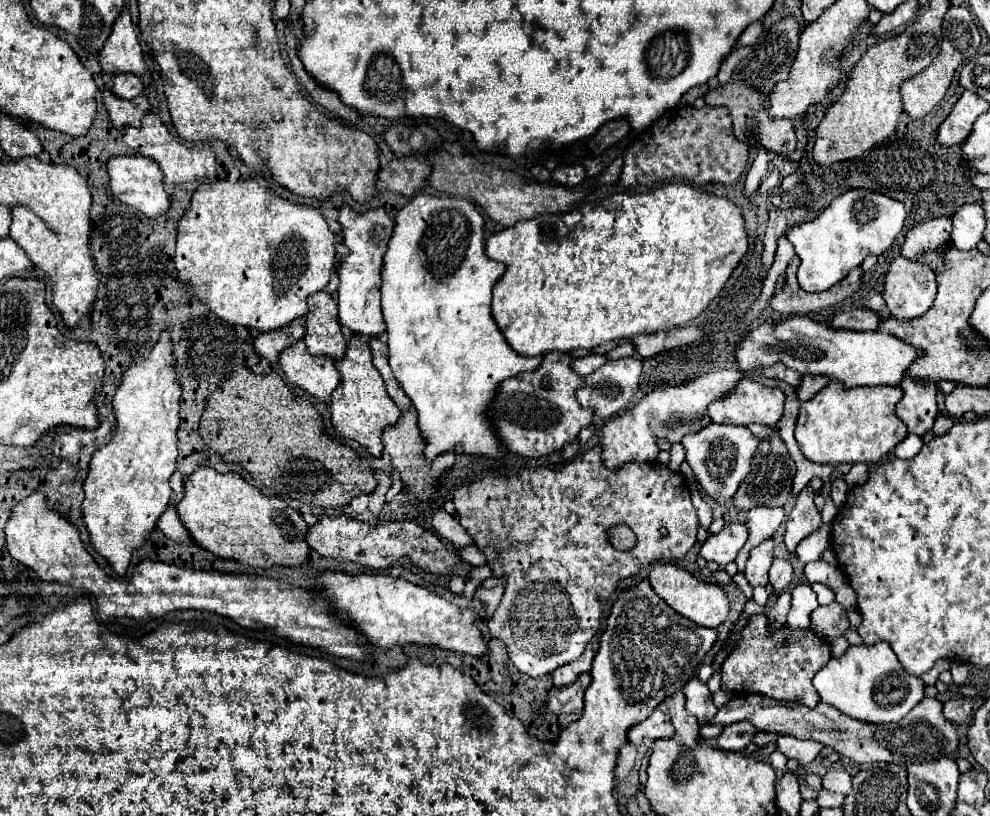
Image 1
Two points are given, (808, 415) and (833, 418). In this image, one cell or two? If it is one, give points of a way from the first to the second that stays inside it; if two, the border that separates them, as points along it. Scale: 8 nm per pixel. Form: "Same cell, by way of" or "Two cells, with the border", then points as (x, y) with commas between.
Same cell, by way of (820, 414)

